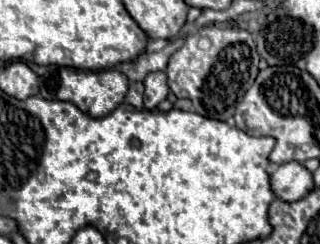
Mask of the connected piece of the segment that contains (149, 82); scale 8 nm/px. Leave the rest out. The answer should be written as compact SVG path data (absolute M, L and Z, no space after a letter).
M151 72L145 78L145 108L153 110L169 94L165 72Z

